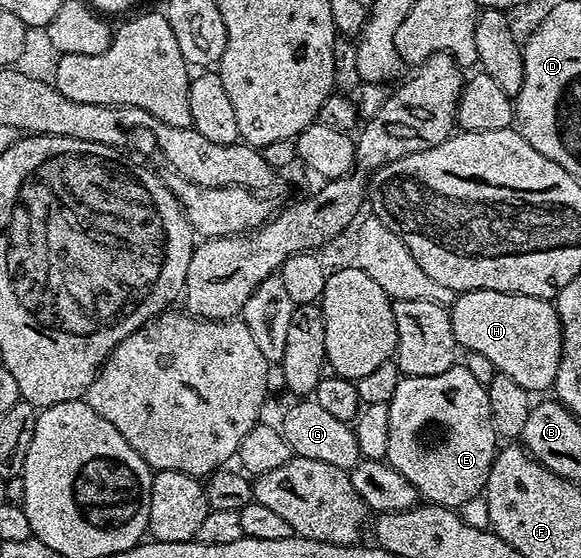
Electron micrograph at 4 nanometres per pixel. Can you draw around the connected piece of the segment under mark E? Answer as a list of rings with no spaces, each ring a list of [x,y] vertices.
[[[464,366],[448,368],[443,374],[402,376],[399,386],[395,386],[395,398],[391,398],[388,405],[391,434],[387,434],[387,462],[415,486],[418,497],[431,504],[460,510],[471,498],[484,493],[493,459],[499,451],[499,437],[495,426],[491,426],[486,385],[477,382]]]

